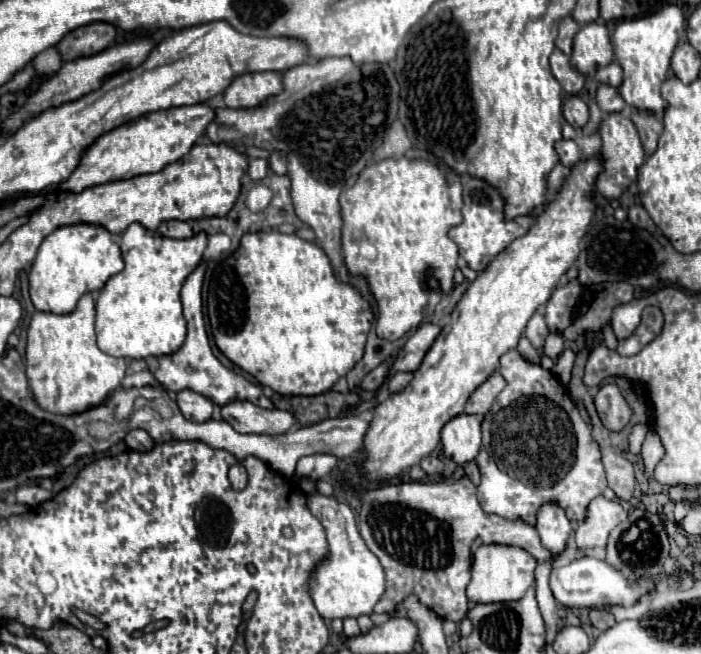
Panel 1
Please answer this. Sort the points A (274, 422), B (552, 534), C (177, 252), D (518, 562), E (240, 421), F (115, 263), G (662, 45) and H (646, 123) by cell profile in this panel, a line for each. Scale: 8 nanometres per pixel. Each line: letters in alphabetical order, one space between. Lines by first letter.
A E
B
C
D
F
G
H

